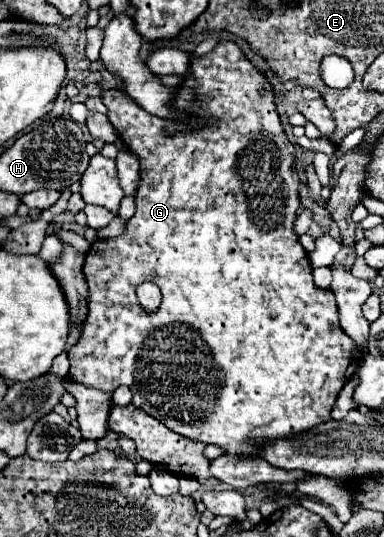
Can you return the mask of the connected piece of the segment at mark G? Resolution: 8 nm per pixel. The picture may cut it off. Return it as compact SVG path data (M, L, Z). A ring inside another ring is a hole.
M222 41L208 55L190 53L188 75L182 79L180 87L172 95L172 107L178 113L186 113L188 121L198 121L200 127L188 127L186 131L176 131L168 135L164 125L166 119L156 117L142 109L136 101L128 97L126 91L120 89L102 89L102 103L108 107L108 119L118 131L124 147L140 159L140 185L136 191L136 213L126 221L126 229L122 235L114 239L96 239L90 245L84 263L84 275L88 283L88 315L82 327L82 337L74 347L70 347L70 381L86 387L100 389L104 393L114 393L120 385L130 387L134 399L132 403L144 409L148 415L158 419L162 425L172 429L174 433L202 443L214 443L224 449L226 455L238 457L260 457L260 449L276 439L292 437L302 431L308 431L320 423L330 421L332 407L338 399L340 389L348 383L348 379L356 373L362 353L356 349L354 341L346 337L338 321L338 305L332 291L318 289L312 283L312 267L308 261L308 253L298 241L298 233L294 231L294 221L300 209L300 177L296 167L296 149L284 133L280 115L274 103L274 89L270 81L264 77L264 71L256 69L250 59L242 53L242 49L234 41ZM144 281L152 281L162 291L162 303L156 313L146 313L138 299L136 287Z

